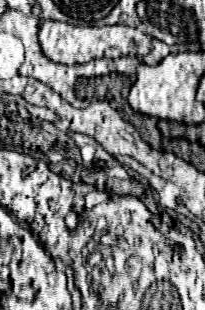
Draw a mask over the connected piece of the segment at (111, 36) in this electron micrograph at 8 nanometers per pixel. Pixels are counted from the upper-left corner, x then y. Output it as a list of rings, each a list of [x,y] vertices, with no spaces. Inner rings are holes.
[[[45,20],[39,26],[39,46],[51,62],[71,66],[71,64],[81,64],[81,62],[91,62],[95,58],[103,58],[107,54],[107,46],[109,46],[109,58],[145,56],[151,50],[151,36],[137,28],[129,28],[123,24],[95,28],[95,26],[73,26],[65,22]]]

